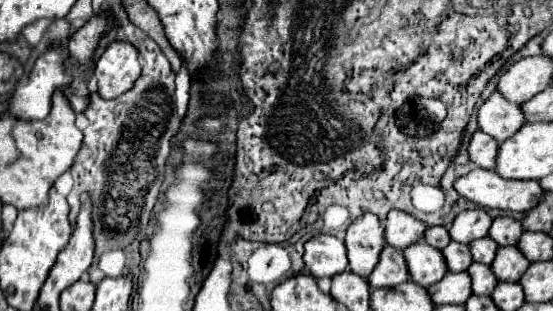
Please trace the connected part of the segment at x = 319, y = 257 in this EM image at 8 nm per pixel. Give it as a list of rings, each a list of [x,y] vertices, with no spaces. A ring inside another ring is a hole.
[[[328,234],[314,236],[306,242],[302,260],[304,260],[306,270],[314,278],[334,276],[348,268],[344,242],[336,236],[328,236]]]

